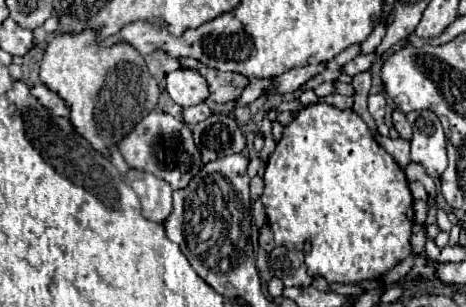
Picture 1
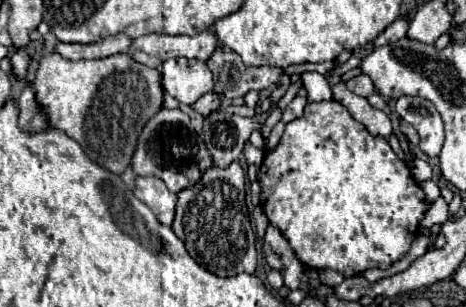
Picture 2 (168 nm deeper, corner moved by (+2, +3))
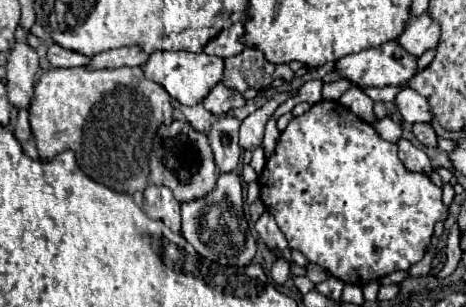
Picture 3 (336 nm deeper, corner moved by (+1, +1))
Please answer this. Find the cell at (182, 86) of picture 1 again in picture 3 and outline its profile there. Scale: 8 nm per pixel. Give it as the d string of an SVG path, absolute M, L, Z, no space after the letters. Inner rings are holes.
M155 51L153 55L149 55L143 71L147 79L163 85L165 91L181 105L197 105L223 79L223 59L189 51Z

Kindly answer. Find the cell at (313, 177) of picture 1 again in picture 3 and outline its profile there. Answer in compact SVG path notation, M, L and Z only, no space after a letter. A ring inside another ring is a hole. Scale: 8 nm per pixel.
M319 101L305 115L293 117L289 121L287 129L279 137L275 153L267 159L267 163L263 167L263 173L259 175L259 193L261 193L261 201L263 201L265 209L275 217L279 229L283 231L283 235L285 235L291 249L301 251L309 259L309 263L315 263L315 265L323 267L333 277L337 277L341 281L347 281L347 283L355 283L355 285L365 285L367 281L381 279L383 275L389 275L393 271L407 271L411 265L421 261L421 257L425 253L425 247L431 241L433 225L437 221L447 219L447 209L445 209L445 205L441 201L441 187L433 185L431 179L427 175L423 175L423 173L407 171L403 167L403 163L399 161L399 157L397 157L397 145L381 139L379 133L369 123L355 117L351 111L347 111L337 101Z

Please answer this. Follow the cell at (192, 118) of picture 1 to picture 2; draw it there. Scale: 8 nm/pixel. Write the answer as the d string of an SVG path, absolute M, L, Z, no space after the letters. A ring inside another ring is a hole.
M210 91L210 93L202 95L192 107L194 107L198 113L202 113L202 115L206 117L206 115L210 115L212 111L216 111L216 109L220 107L220 97L218 97L214 91Z

